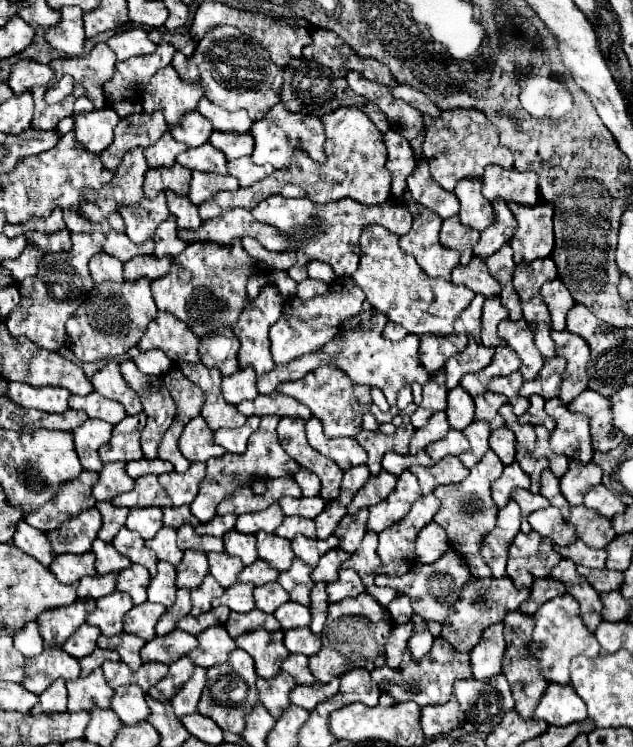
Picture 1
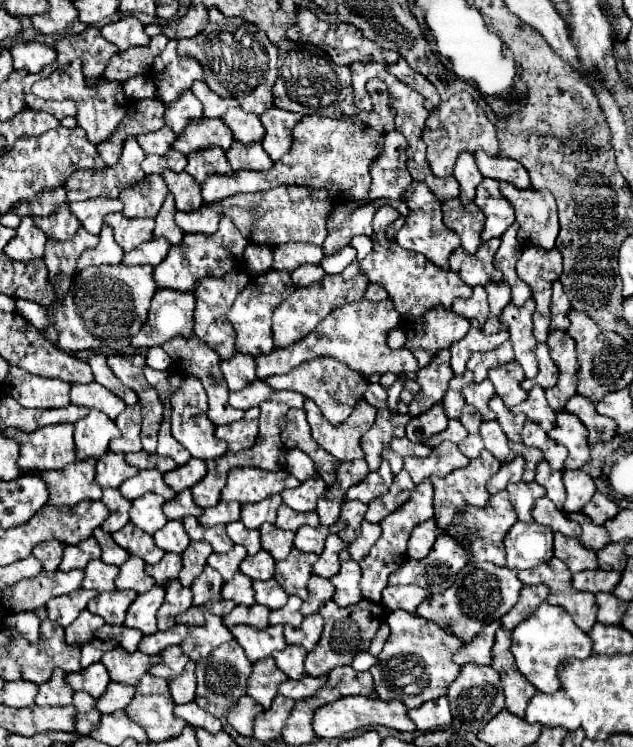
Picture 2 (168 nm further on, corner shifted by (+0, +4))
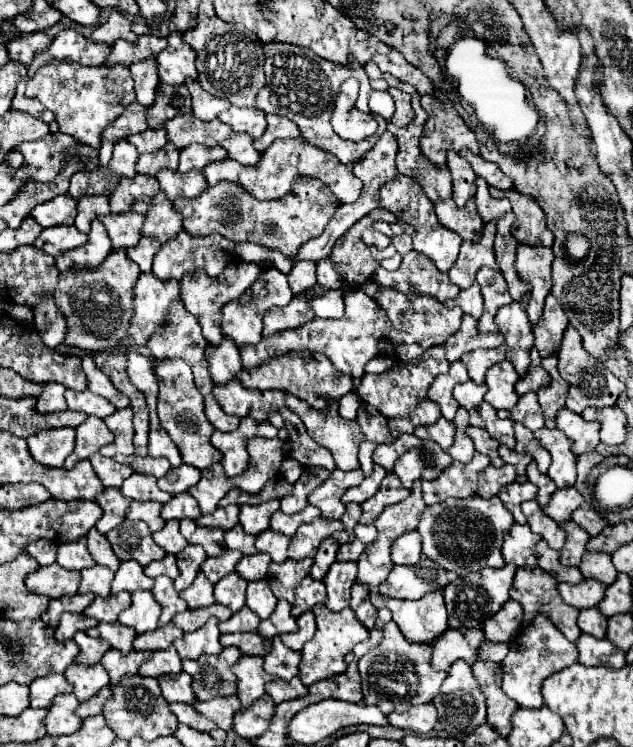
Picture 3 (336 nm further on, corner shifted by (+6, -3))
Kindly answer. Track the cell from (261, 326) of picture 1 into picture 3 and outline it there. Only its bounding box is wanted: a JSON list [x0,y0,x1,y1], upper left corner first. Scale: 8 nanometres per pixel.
[222,267,294,345]

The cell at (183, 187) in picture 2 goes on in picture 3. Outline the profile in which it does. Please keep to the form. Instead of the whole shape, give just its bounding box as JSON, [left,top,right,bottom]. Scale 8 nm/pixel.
[156,169,206,199]

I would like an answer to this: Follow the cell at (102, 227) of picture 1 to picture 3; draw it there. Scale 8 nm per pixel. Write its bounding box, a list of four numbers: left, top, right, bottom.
[74,195,110,233]

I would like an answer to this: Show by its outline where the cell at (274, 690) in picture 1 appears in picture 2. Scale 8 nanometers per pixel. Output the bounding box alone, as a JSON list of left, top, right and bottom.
[248,658,288,708]

